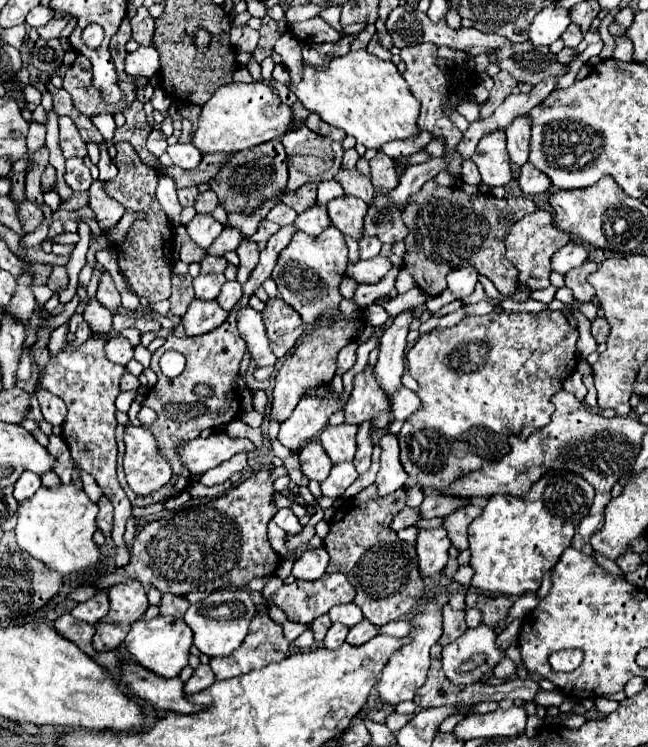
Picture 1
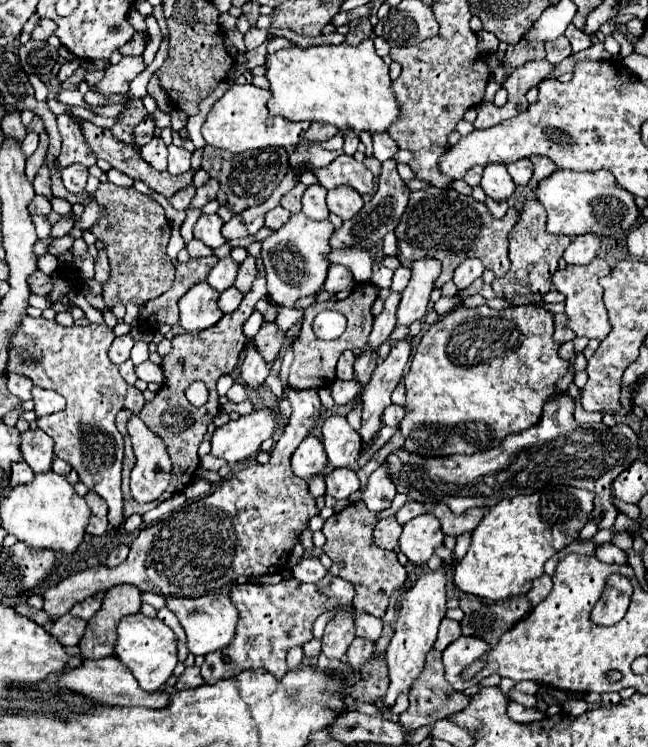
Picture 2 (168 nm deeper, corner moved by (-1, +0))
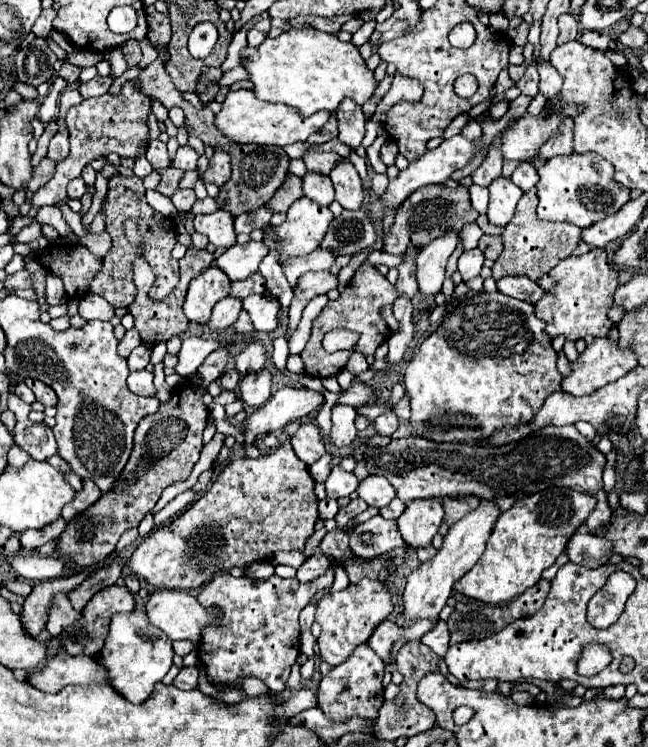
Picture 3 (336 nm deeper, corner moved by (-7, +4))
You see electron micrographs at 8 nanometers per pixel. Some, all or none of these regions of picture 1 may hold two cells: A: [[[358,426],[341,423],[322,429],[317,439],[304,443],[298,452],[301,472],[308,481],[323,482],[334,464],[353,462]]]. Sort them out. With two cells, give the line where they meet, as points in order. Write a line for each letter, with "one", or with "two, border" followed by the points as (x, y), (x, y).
A: two, border (317, 439), (324, 452), (333, 464)

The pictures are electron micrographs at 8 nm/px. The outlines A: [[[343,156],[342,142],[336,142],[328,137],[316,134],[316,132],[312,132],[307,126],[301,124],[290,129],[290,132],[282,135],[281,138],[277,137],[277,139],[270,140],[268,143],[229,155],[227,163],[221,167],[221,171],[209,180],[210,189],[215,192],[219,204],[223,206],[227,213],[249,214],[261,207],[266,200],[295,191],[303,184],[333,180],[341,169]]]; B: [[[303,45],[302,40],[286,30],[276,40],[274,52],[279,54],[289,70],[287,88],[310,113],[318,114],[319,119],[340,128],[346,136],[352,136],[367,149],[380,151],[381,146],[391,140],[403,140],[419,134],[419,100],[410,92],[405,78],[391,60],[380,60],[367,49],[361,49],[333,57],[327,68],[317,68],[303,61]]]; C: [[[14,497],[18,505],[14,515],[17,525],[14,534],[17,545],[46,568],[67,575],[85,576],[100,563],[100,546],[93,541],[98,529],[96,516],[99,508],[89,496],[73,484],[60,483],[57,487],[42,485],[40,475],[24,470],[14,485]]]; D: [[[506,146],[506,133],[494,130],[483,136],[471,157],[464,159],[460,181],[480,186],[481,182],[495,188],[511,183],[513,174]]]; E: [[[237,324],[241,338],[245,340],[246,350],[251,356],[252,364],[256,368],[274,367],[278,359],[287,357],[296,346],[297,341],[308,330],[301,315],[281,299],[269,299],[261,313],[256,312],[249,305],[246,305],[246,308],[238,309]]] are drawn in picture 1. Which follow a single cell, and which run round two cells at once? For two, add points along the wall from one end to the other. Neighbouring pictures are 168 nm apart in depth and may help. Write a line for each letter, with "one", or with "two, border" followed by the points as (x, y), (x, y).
A: two, border (281, 138), (287, 164), (287, 178), (283, 193)
B: two, border (302, 60), (300, 79), (297, 83), (288, 82)
C: two, border (42, 485), (27, 499), (18, 501)
D: two, border (468, 159), (476, 166), (482, 181)
E: two, border (261, 313), (260, 316), (265, 328), (270, 351), (278, 358)

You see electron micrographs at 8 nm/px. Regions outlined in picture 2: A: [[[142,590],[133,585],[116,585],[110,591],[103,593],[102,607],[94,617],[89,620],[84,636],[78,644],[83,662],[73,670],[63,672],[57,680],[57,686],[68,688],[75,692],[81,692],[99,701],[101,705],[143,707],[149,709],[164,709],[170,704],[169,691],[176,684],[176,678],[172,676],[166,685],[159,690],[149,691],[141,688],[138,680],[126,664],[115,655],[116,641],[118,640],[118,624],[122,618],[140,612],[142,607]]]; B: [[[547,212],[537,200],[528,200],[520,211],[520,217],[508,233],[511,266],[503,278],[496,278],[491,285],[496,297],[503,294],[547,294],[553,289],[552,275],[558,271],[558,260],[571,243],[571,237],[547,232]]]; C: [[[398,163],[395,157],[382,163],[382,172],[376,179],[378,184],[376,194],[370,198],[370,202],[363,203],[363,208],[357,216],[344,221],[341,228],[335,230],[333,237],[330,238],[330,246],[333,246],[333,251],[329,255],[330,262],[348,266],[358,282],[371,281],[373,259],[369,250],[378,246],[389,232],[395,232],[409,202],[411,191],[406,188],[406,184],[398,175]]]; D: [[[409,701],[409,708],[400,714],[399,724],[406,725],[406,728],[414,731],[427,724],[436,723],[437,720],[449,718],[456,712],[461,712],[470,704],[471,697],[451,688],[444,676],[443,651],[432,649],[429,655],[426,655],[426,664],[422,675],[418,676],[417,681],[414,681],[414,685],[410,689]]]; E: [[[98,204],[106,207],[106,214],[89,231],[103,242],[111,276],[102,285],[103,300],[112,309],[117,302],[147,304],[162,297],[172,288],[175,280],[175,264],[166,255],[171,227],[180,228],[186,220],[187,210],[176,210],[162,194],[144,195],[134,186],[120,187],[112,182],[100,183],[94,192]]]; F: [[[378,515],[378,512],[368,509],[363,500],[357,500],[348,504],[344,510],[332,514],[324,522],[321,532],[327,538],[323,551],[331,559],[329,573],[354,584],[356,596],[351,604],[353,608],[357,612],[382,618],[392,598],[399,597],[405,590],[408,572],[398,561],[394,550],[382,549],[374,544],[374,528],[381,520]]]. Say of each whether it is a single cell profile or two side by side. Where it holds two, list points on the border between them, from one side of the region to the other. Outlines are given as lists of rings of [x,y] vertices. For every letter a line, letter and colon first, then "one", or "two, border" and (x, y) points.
A: two, border (114, 655), (107, 655), (97, 659), (84, 659)
B: one
C: two, border (333, 249), (353, 246), (364, 247), (368, 251)
D: one
E: two, border (149, 196), (162, 208), (165, 218), (171, 226)
F: one

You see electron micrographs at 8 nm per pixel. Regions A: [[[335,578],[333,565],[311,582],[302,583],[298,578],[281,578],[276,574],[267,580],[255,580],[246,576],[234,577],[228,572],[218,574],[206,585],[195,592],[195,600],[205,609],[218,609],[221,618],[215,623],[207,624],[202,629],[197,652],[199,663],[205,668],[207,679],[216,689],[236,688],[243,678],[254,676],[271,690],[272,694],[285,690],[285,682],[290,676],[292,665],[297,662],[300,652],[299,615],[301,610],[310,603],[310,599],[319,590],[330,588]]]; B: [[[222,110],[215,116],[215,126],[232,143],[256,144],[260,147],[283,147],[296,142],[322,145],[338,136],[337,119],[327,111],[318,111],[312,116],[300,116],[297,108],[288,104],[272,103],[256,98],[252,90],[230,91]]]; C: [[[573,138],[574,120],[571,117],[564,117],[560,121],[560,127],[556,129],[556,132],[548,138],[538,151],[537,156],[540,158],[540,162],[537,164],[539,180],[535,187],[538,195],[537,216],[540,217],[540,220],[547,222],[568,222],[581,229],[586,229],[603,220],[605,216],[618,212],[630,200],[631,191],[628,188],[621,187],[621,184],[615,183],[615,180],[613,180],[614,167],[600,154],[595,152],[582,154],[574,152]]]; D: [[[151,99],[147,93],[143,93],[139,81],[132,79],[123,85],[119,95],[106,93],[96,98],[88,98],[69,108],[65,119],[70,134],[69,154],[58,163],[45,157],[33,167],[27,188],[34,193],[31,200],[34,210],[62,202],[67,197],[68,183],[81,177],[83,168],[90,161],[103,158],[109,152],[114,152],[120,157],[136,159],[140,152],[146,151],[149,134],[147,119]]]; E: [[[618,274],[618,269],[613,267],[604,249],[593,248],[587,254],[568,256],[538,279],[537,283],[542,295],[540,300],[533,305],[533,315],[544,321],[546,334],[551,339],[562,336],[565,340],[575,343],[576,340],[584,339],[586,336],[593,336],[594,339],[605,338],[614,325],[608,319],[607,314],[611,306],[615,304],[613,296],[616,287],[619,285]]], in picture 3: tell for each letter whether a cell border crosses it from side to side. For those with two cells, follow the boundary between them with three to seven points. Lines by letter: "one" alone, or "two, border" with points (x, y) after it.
A: one
B: two, border (332, 115), (318, 131), (312, 133), (305, 140), (306, 142)
C: two, border (574, 152), (554, 155), (540, 162)
D: two, border (56, 163), (51, 178), (33, 192)
E: one

